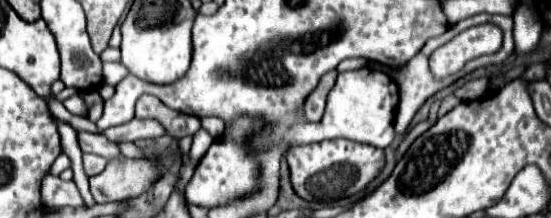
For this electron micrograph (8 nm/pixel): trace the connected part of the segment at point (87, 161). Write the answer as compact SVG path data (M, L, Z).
M83 153L82 160L87 177L93 177L93 175L101 173L105 169L105 165L107 165L107 161L103 157L91 153Z

